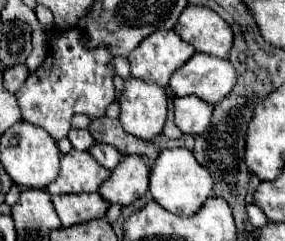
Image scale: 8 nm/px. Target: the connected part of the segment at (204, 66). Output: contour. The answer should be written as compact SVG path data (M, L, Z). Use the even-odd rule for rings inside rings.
M195 54L169 80L173 96L195 94L205 102L221 102L235 86L237 72L227 58Z

